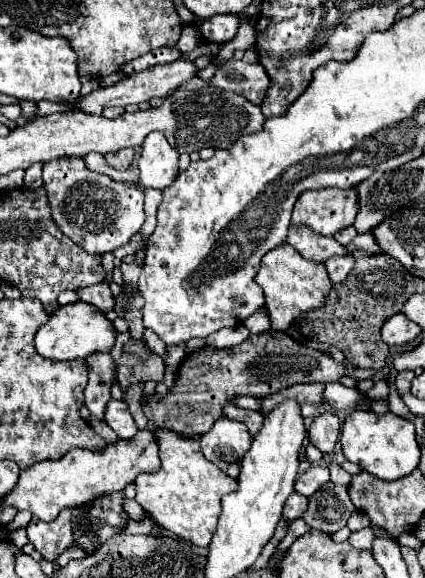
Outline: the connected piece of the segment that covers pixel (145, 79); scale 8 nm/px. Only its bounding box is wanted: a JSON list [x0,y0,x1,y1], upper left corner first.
[76,60,198,114]

